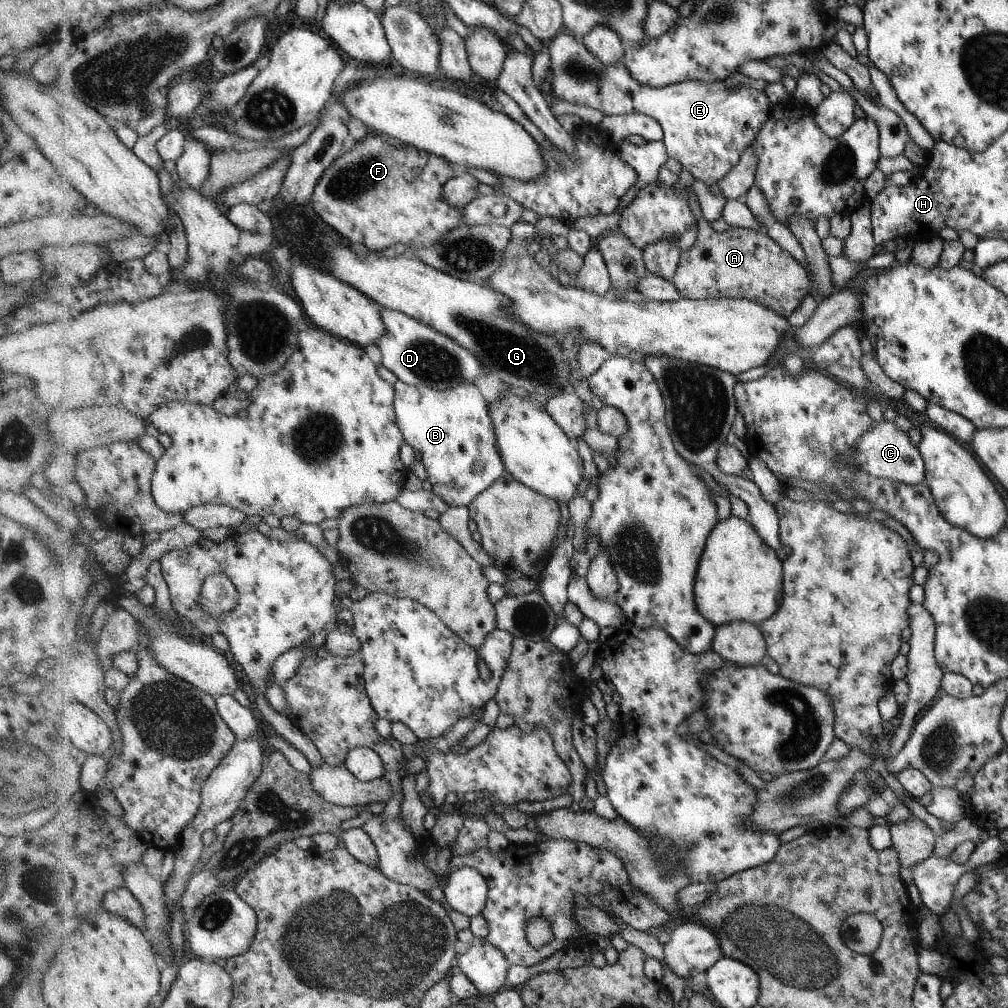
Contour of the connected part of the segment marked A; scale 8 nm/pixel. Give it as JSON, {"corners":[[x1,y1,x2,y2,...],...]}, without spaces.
{"corners":[[698,218,698,235,690,250,680,252,678,272,672,277,672,284,680,292,680,299,746,299,752,302,760,302,781,314,784,318,790,315,802,300,811,292,811,282,806,268,798,262,788,250,784,250,776,240,772,240,768,234,757,230,742,227,729,228,727,231,718,232,710,226,704,218]]}

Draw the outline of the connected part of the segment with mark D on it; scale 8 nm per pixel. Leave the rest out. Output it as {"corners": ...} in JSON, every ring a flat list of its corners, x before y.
{"corners":[[380,308,380,314,383,315,384,326,387,327,377,344,382,354,382,366,394,373,398,381,408,385,448,390,464,382,474,382,478,376,486,373,482,360,472,354,472,350,460,346,432,326,426,326,416,318,391,309]]}

